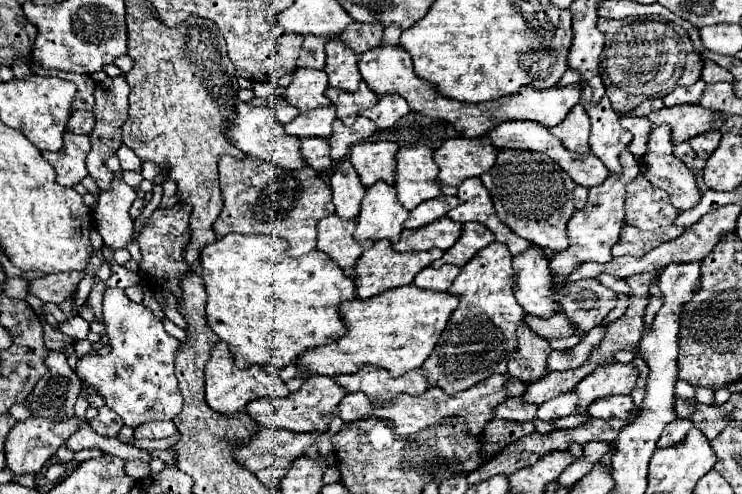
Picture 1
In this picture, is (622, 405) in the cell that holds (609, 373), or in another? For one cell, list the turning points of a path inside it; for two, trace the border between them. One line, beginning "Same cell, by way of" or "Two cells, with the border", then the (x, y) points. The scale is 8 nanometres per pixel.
Two cells, with the border (588, 411), (588, 408), (590, 408), (592, 404), (595, 404), (602, 398), (612, 397), (615, 395), (631, 395)

